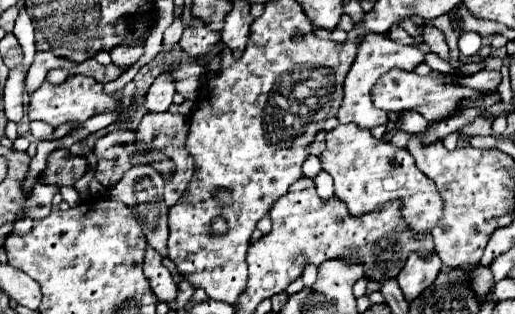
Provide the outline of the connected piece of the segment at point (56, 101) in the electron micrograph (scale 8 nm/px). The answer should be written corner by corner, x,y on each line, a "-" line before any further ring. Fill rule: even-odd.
72,77
70,81
66,81
62,85
42,85
36,93
32,93
30,105
28,105
28,117
32,121
44,121
44,123
50,123
52,127
58,127
62,123
84,123
92,115
114,111
118,105
122,107
122,115
128,115
128,111
132,109
134,91
136,91
134,83
128,83
124,87
124,95
118,103
114,99
114,95
106,95
104,87
90,81
90,77

